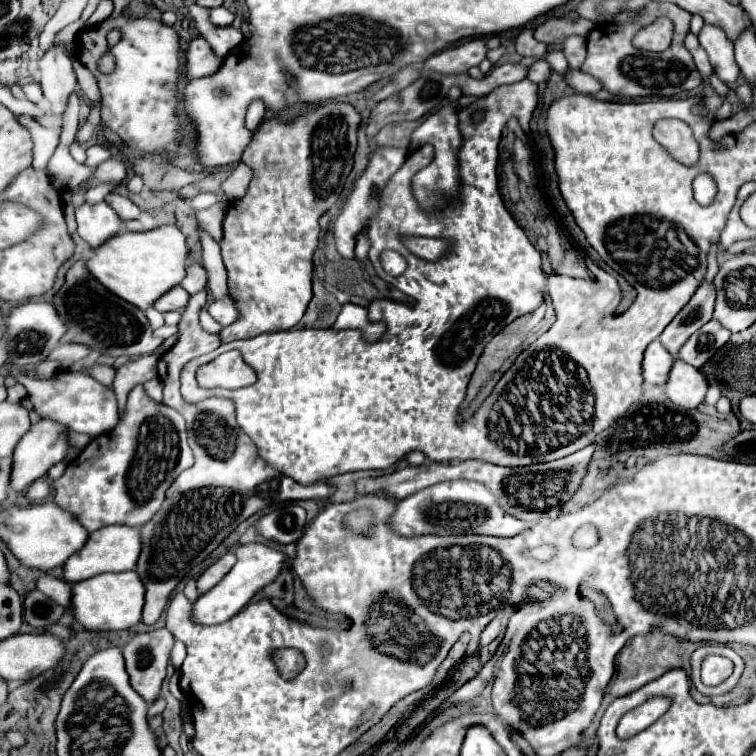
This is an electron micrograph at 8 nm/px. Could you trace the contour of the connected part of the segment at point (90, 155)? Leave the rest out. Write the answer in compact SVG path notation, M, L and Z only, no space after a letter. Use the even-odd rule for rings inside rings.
M91 145L89 149L87 149L87 161L85 161L85 165L87 167L97 167L99 163L103 163L103 161L107 161L111 157L111 149L109 149L109 145Z

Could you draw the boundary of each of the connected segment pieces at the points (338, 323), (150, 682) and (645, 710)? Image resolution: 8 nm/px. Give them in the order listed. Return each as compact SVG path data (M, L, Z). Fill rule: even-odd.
M347 303L347 305L342 306L339 317L333 323L333 329L335 331L341 331L341 329L361 329L365 323L367 323L367 307Z
M167 629L139 633L123 647L129 683L147 701L147 705L161 695L171 647L173 635Z
M651 697L649 701L645 701L643 705L639 705L637 709L625 713L617 725L617 737L619 739L629 739L633 735L637 735L639 731L643 731L645 727L649 727L651 723L655 723L669 707L669 699L663 697Z

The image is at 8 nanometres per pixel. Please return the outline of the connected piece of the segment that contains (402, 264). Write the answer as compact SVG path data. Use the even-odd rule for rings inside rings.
M392 250L384 251L380 256L380 261L383 269L394 277L401 275L407 268L406 260Z

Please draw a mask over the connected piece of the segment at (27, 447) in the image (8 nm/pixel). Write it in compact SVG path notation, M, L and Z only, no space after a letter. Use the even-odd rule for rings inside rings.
M39 419L31 429L21 437L21 441L15 447L13 453L13 477L11 477L11 487L15 491L25 491L33 481L41 479L55 463L65 459L65 453L69 449L67 441L67 427L53 421L53 419Z

